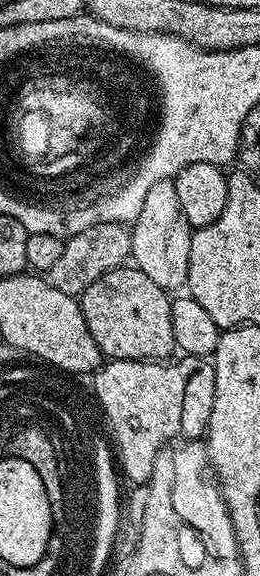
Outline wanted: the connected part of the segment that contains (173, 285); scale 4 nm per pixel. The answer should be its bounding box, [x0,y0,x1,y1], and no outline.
[130,180,193,292]

